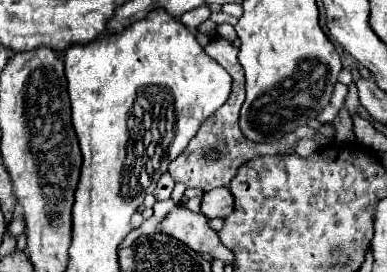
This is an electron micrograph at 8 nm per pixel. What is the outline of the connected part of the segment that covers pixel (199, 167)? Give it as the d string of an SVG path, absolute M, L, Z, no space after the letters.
M215 37L207 47L205 53L215 53L215 59L231 73L233 77L233 91L229 95L229 99L223 103L221 109L217 109L209 119L203 121L203 125L199 127L197 135L189 141L189 145L185 147L185 151L171 161L169 165L169 173L177 183L185 183L187 187L197 187L201 191L211 191L215 187L227 187L231 183L231 179L237 175L239 167L245 165L249 159L261 157L261 155L285 155L285 153L293 153L295 143L299 141L297 131L293 131L291 135L285 135L281 141L273 141L273 143L253 143L249 139L245 139L245 135L239 129L239 109L245 101L245 77L243 77L243 69L237 61L237 53L239 47L235 43L229 43L221 37Z

